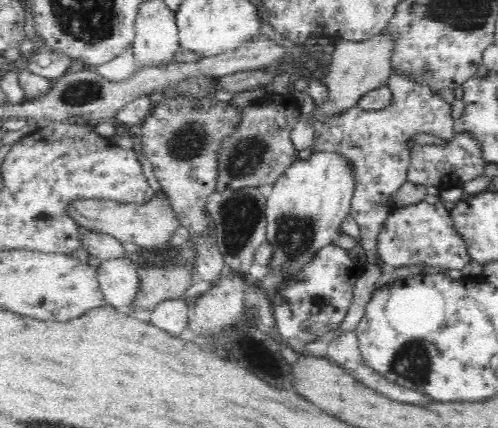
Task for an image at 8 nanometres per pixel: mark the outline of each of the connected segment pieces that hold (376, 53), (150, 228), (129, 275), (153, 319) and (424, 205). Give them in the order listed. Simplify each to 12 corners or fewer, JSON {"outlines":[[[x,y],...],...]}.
{"outlines":[[[397,35],[336,44],[321,74],[324,122],[387,84]],[[161,191],[147,203],[74,198],[66,216],[154,248],[179,228]],[[126,255],[103,259],[97,280],[105,304],[118,313],[139,290]],[[160,302],[149,321],[172,336],[186,336],[189,304]],[[444,203],[392,207],[378,232],[388,269],[471,260]]]}

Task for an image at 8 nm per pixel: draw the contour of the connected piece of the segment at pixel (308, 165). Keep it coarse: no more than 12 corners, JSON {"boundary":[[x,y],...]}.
{"boundary":[[349,155],[294,161],[265,200],[270,302],[332,244],[357,187]]}

